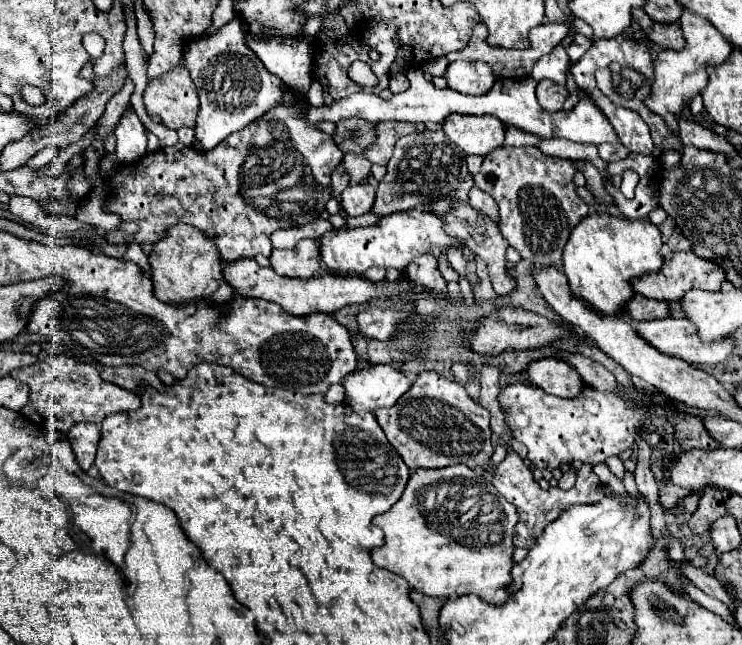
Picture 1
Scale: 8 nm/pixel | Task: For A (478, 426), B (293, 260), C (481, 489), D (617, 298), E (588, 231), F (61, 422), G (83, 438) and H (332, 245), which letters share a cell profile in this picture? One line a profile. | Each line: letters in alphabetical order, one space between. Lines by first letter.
A
B
C
D E
F
G
H

